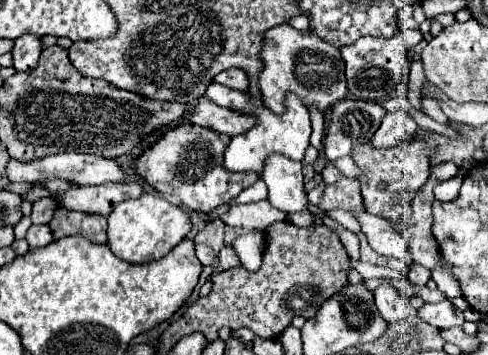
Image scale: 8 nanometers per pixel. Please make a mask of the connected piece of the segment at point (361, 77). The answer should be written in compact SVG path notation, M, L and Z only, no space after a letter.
M418 29L412 31L396 31L390 39L380 37L360 37L354 45L342 47L342 59L346 63L346 81L348 91L358 99L382 99L394 91L394 87L402 81L408 81L408 69L412 63L414 47L422 39Z

